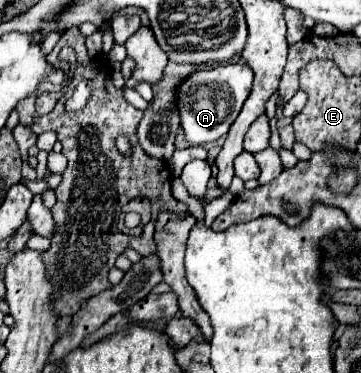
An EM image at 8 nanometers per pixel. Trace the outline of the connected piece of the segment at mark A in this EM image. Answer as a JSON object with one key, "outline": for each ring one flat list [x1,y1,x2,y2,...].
{"outline":[[226,64,210,70,196,68,186,80,182,80,182,84,176,88,176,108,184,136,192,146,214,142,230,130,244,100,248,98,252,78,252,70,246,64]]}

